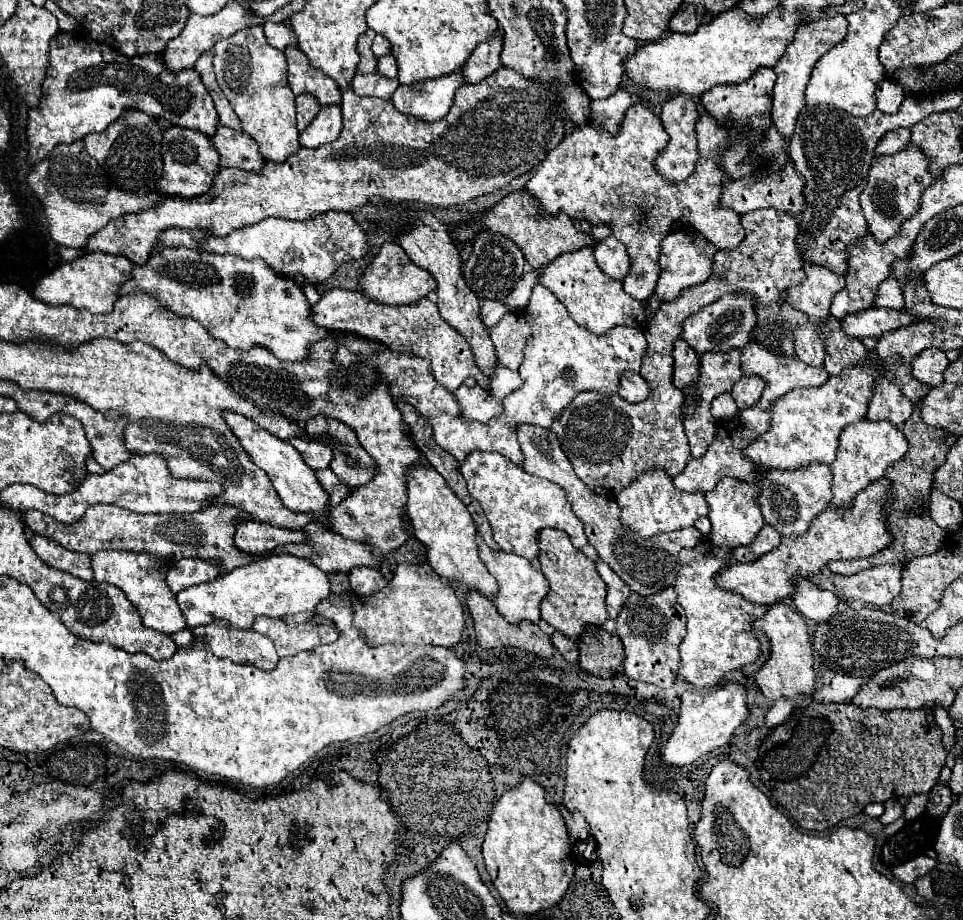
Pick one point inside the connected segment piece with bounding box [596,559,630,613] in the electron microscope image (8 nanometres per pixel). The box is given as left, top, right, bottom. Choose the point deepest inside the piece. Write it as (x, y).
(618, 591)

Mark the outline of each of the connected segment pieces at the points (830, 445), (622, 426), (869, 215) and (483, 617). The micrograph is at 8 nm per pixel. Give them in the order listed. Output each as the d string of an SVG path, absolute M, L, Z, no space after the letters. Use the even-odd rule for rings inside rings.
M868 351L868 357L864 363L856 365L856 367L846 367L842 369L840 375L832 375L828 379L828 383L824 383L822 387L810 387L810 389L794 389L790 393L786 393L782 399L778 399L774 403L774 411L772 411L772 425L768 429L768 433L764 433L758 441L752 441L746 447L746 453L760 469L798 469L804 467L808 463L832 463L836 457L836 441L838 435L842 433L842 429L850 423L856 423L860 419L866 417L866 409L868 403L872 399L876 381L880 375L886 375L888 369L884 367L880 355L876 351Z
M758 209L746 213L742 215L740 223L746 231L746 237L738 247L722 249L716 253L710 279L702 285L688 287L686 291L682 291L682 295L678 295L678 299L662 303L654 319L648 323L648 351L642 359L640 375L650 387L650 397L642 403L629 403L618 394L602 395L598 391L582 391L550 425L550 431L558 435L558 441L566 457L570 459L576 475L584 483L588 483L588 487L592 487L592 491L596 491L598 495L616 499L618 493L636 479L636 475L644 473L650 467L664 467L666 473L674 477L692 459L682 427L684 393L672 385L672 345L680 337L682 323L688 315L700 311L702 307L710 305L726 293L750 293L756 297L758 325L774 325L774 331L784 337L780 339L780 349L786 351L786 357L792 357L792 329L788 327L808 323L808 317L804 313L782 303L784 291L804 279L804 261L796 245L798 223L792 215L778 213L774 209ZM624 415L628 421L624 421Z
M908 145L904 151L900 151L896 155L874 157L870 175L868 175L868 185L866 185L864 193L860 195L860 205L862 205L864 217L866 217L868 229L878 243L884 243L890 237L894 237L896 231L900 229L902 221L908 215L918 213L920 197L922 197L924 189L930 187L930 183L932 183L932 177L928 171L928 159L924 157L924 153L918 147Z
M468 591L468 609L470 609L470 615L472 615L472 619L474 619L476 639L478 639L478 643L480 643L482 647L486 647L486 649L490 649L490 647L518 647L518 649L524 649L524 651L528 651L528 653L538 655L540 659L548 659L548 657L554 655L556 649L554 649L550 637L548 637L536 623L530 623L530 621L526 623L526 621L522 621L522 623L518 623L518 625L510 625L510 623L504 621L504 617L498 613L496 605L494 605L490 599L478 595L476 591Z

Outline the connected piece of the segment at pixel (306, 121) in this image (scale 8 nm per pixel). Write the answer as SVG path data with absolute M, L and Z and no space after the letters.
M306 93L298 95L298 97L296 97L298 131L304 131L304 129L310 125L310 121L318 115L318 111L320 111L320 103L318 103L314 97L310 97L310 95L306 95Z

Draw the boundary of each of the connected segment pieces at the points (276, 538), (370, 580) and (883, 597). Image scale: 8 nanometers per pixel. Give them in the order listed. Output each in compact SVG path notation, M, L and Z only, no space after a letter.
M242 521L236 527L234 533L234 545L242 553L250 555L266 555L272 553L278 545L288 545L288 543L306 543L308 537L306 533L300 531L286 531L278 527L270 527L268 523L262 521Z
M354 567L350 571L350 583L350 587L360 595L372 595L386 587L386 579L382 577L382 573L370 567Z
M884 565L884 567L872 567L864 569L862 573L844 577L836 575L834 585L836 585L836 595L844 599L858 599L870 605L890 605L892 599L900 591L900 575L902 575L902 565Z

